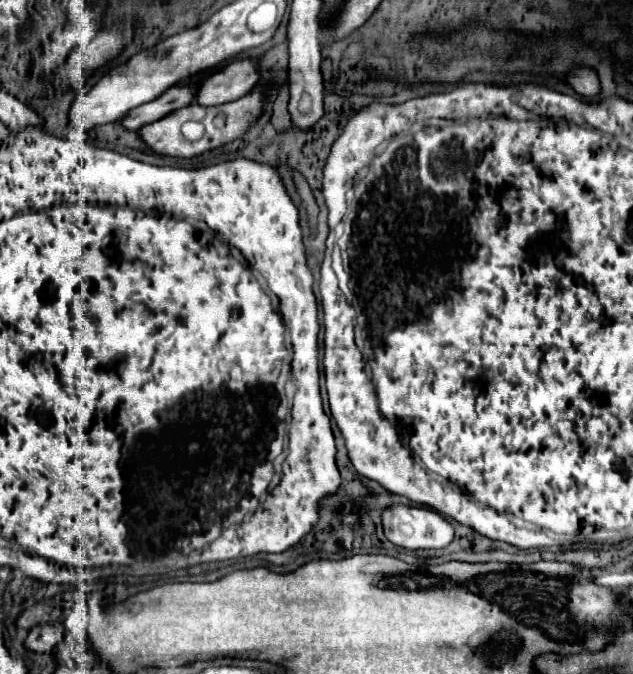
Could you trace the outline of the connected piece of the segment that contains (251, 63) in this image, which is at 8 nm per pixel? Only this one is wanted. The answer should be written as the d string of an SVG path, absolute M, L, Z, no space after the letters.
M240 59L204 77L200 81L200 91L196 91L196 103L210 107L236 101L248 95L258 83L256 67L258 67L256 59Z

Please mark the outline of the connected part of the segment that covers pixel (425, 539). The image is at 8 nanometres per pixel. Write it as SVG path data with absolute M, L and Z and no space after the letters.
M390 505L382 511L384 535L390 543L418 551L442 549L454 539L452 525L436 511L408 505Z

